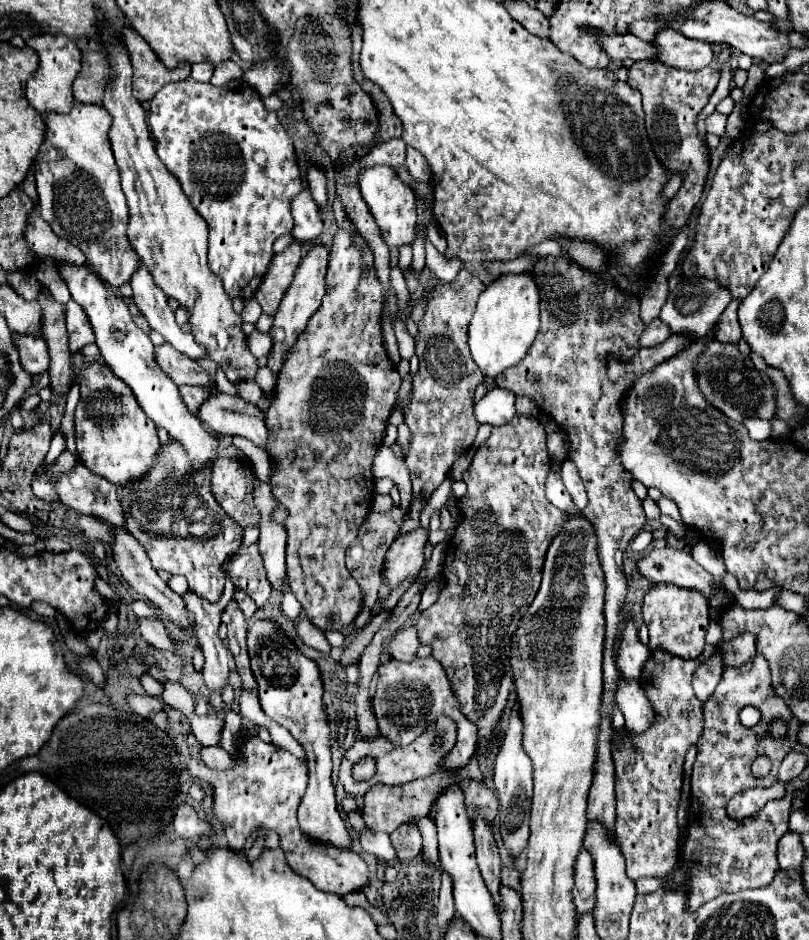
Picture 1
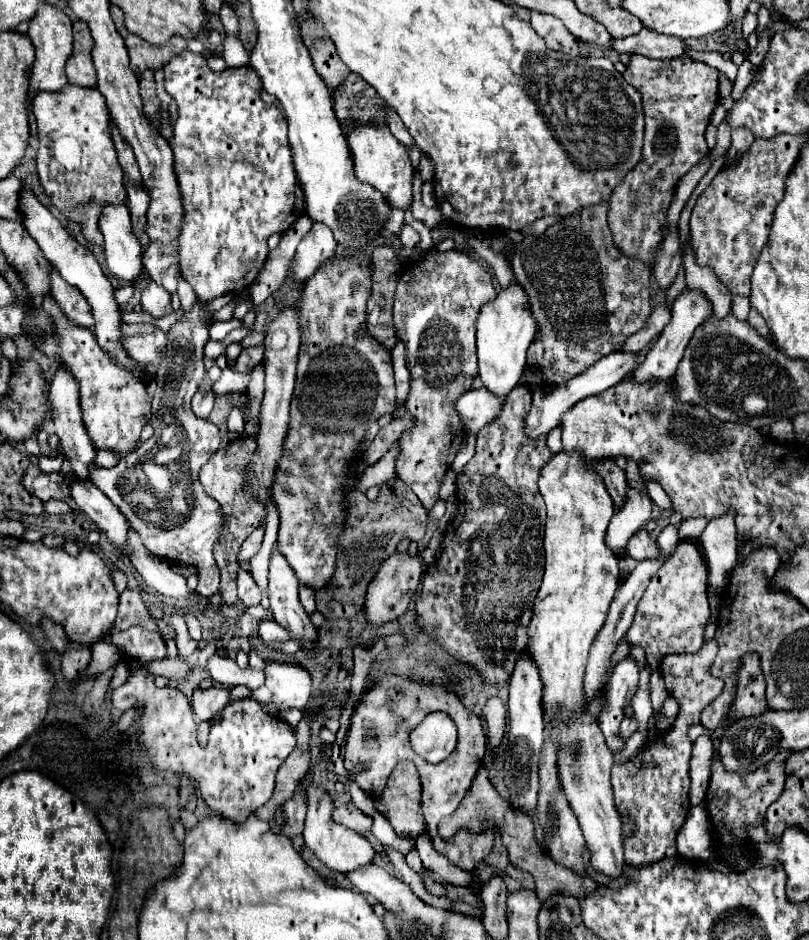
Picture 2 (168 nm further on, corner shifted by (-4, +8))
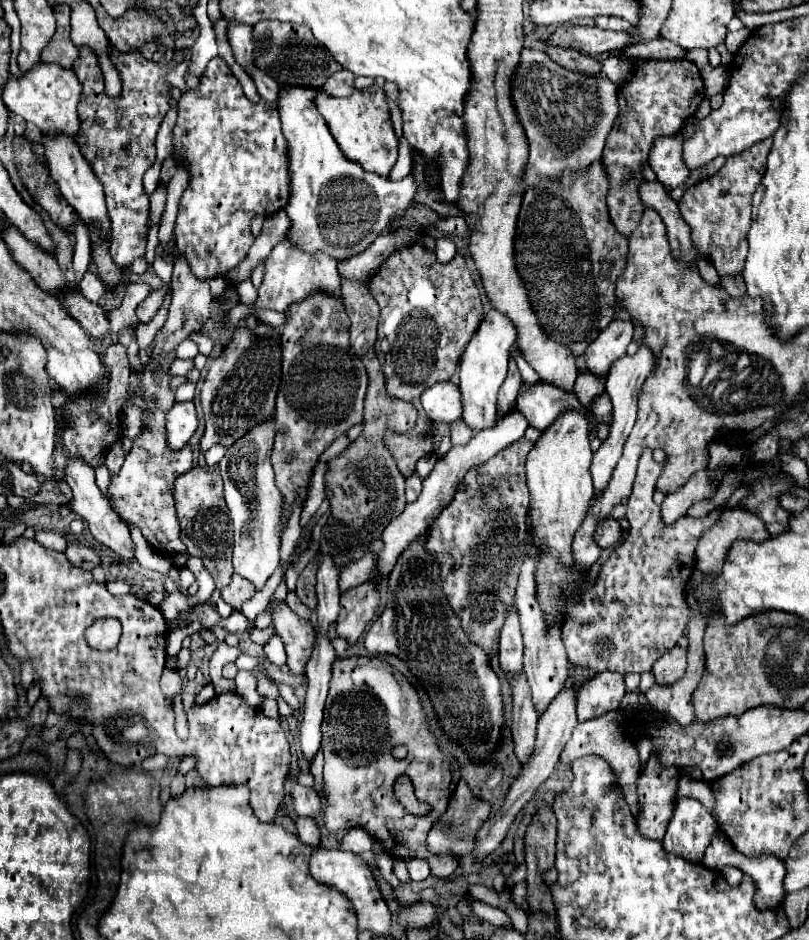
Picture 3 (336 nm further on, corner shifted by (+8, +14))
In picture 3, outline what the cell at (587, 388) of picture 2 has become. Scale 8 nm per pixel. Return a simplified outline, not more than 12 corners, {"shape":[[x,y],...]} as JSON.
{"shape":[[515,410],[453,446],[423,492],[381,534],[377,584],[411,540],[429,530],[465,472],[523,438]]}

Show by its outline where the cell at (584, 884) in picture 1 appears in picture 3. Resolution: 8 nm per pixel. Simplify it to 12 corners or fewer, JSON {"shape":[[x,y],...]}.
{"shape":[[491,656],[491,668],[513,690],[513,738],[521,762],[535,742],[537,712],[525,672],[511,676]]}

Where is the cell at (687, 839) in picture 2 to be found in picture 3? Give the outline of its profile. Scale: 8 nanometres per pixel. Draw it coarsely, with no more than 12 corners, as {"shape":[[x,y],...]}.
{"shape":[[699,800],[675,804],[661,844],[699,864],[715,818]]}

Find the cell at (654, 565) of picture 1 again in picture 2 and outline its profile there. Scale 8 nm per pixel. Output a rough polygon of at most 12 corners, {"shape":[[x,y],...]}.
{"shape":[[647,530],[627,542],[625,552],[635,560],[655,560],[659,544]]}

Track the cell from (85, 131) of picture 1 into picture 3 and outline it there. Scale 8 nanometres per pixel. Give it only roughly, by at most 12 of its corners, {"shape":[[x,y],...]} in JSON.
{"shape":[[37,62],[1,98],[47,134],[77,134],[73,70]]}

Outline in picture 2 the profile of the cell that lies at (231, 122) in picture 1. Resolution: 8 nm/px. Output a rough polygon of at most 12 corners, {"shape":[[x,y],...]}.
{"shape":[[165,64],[203,302],[251,288],[303,216],[287,118],[251,66]]}

